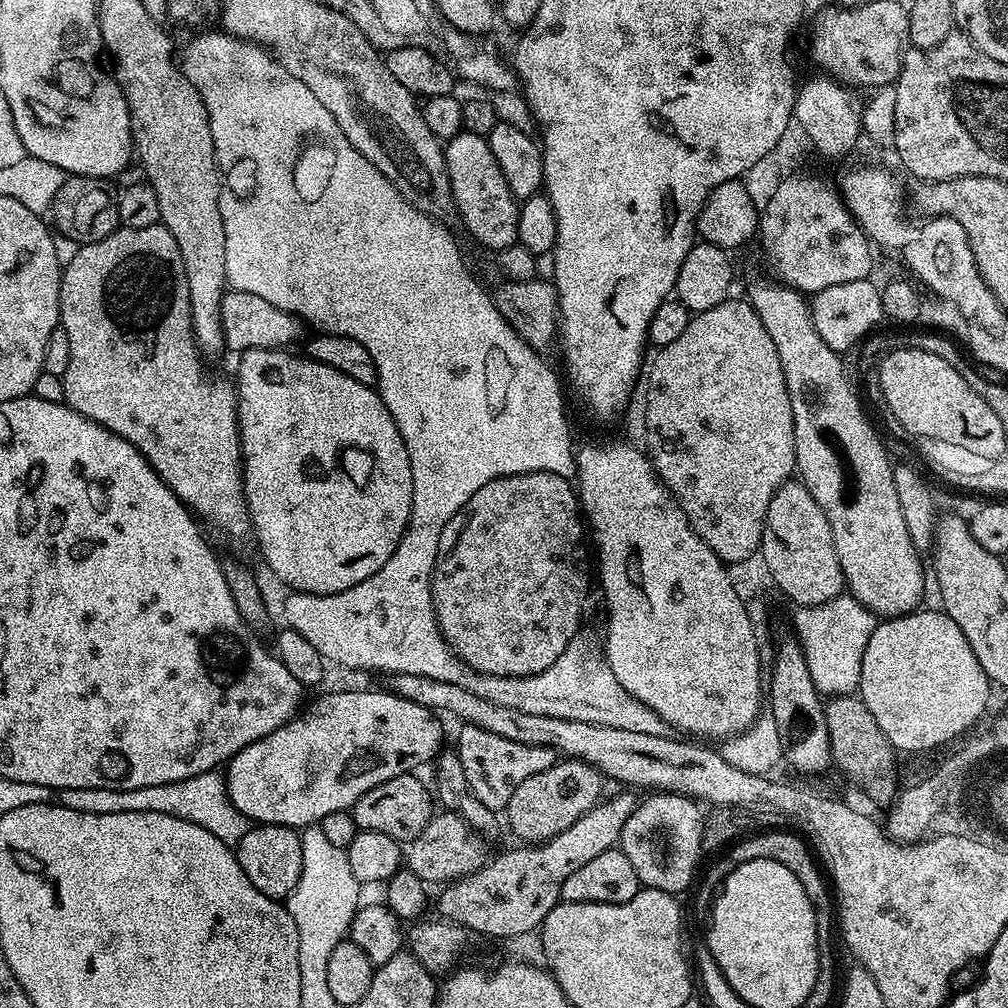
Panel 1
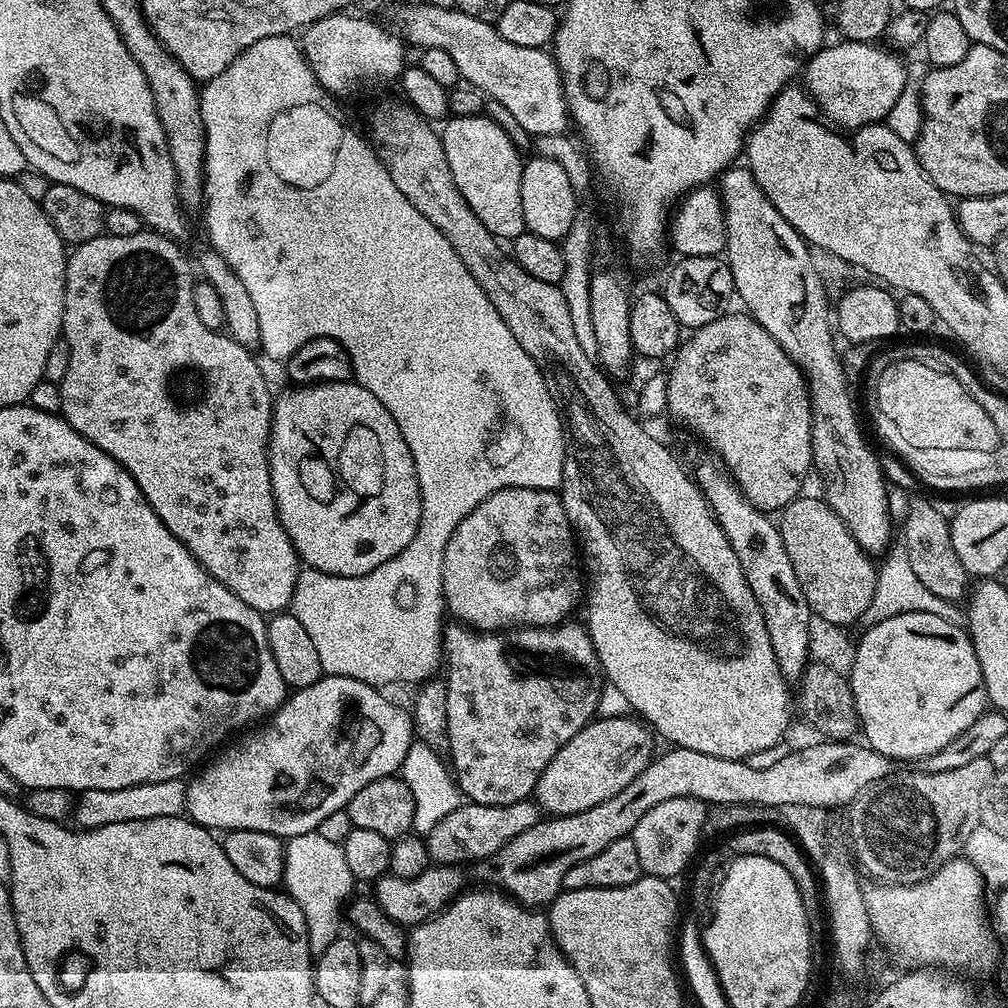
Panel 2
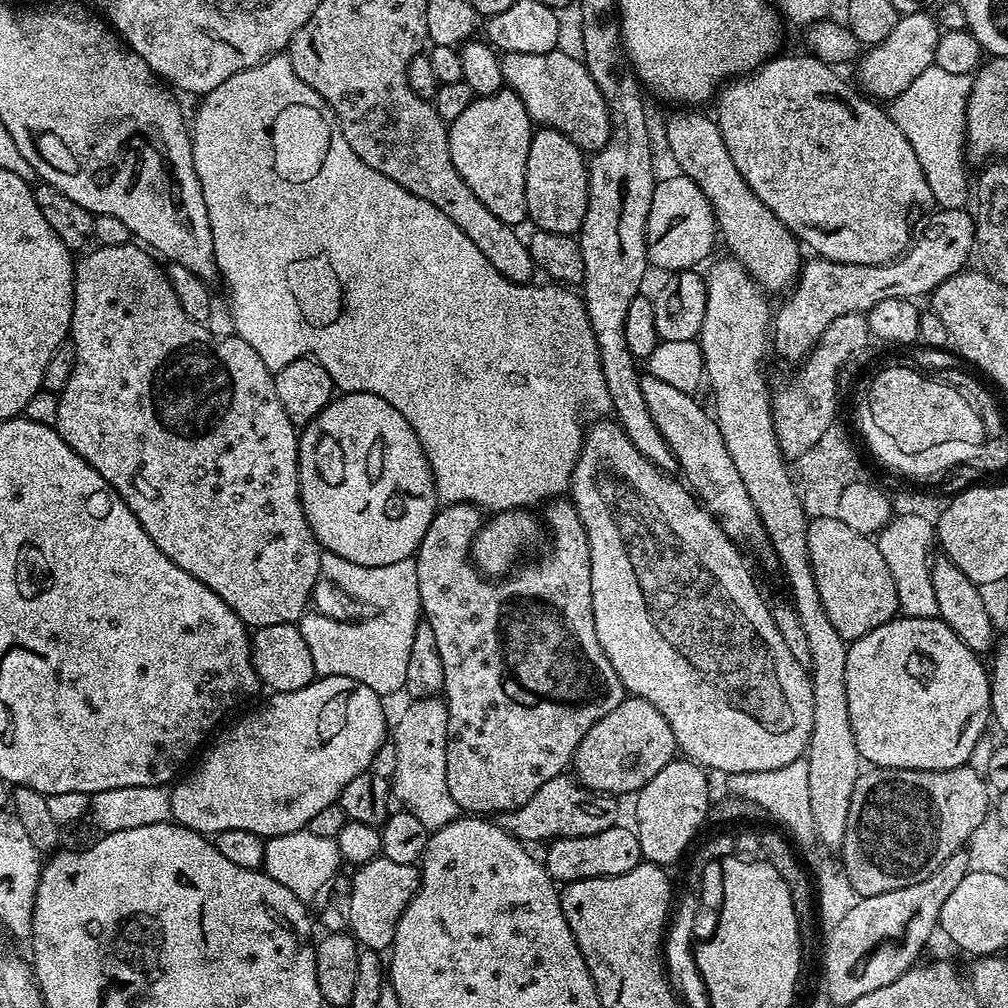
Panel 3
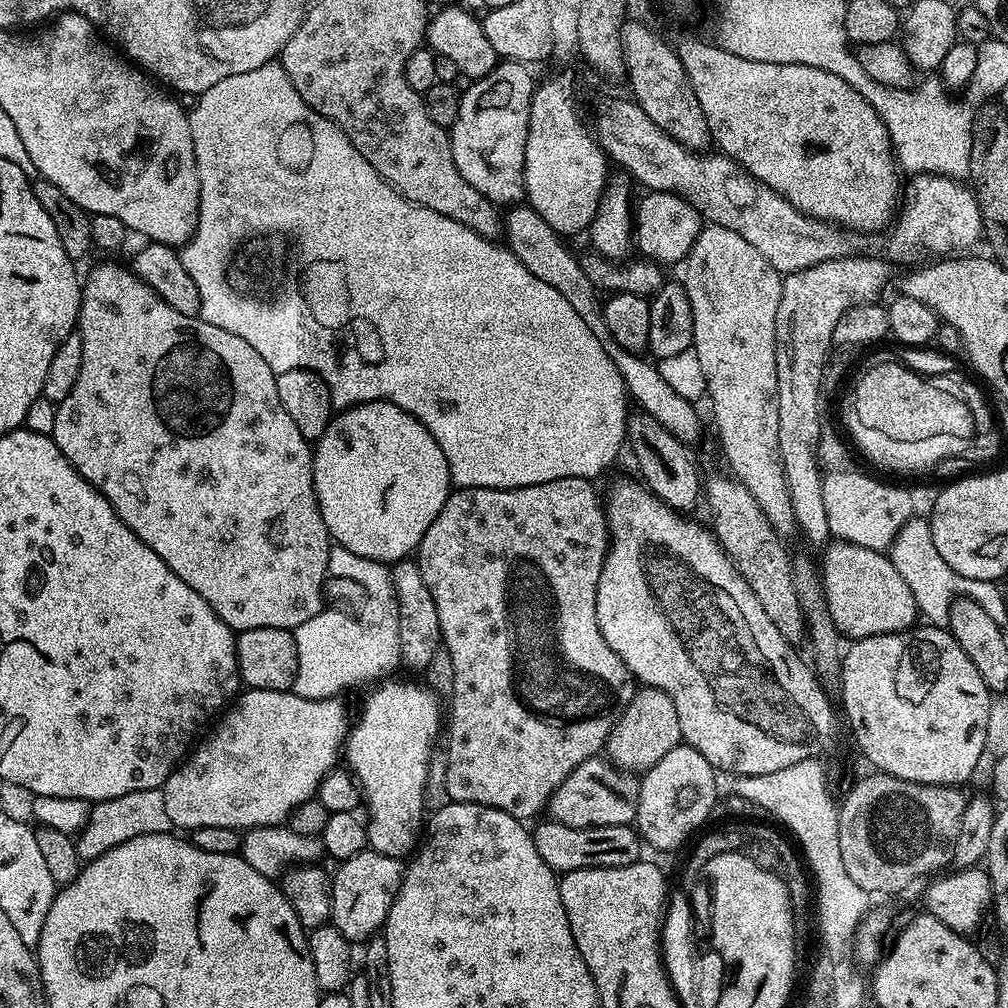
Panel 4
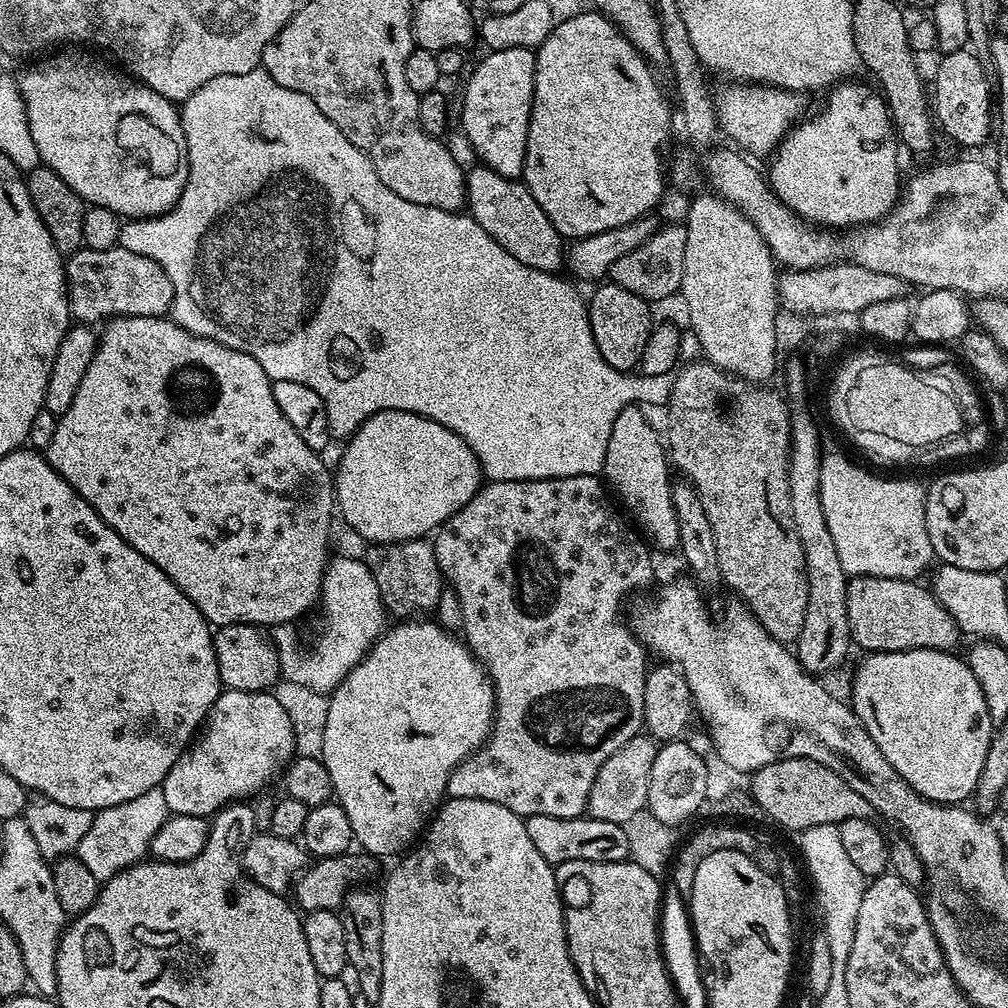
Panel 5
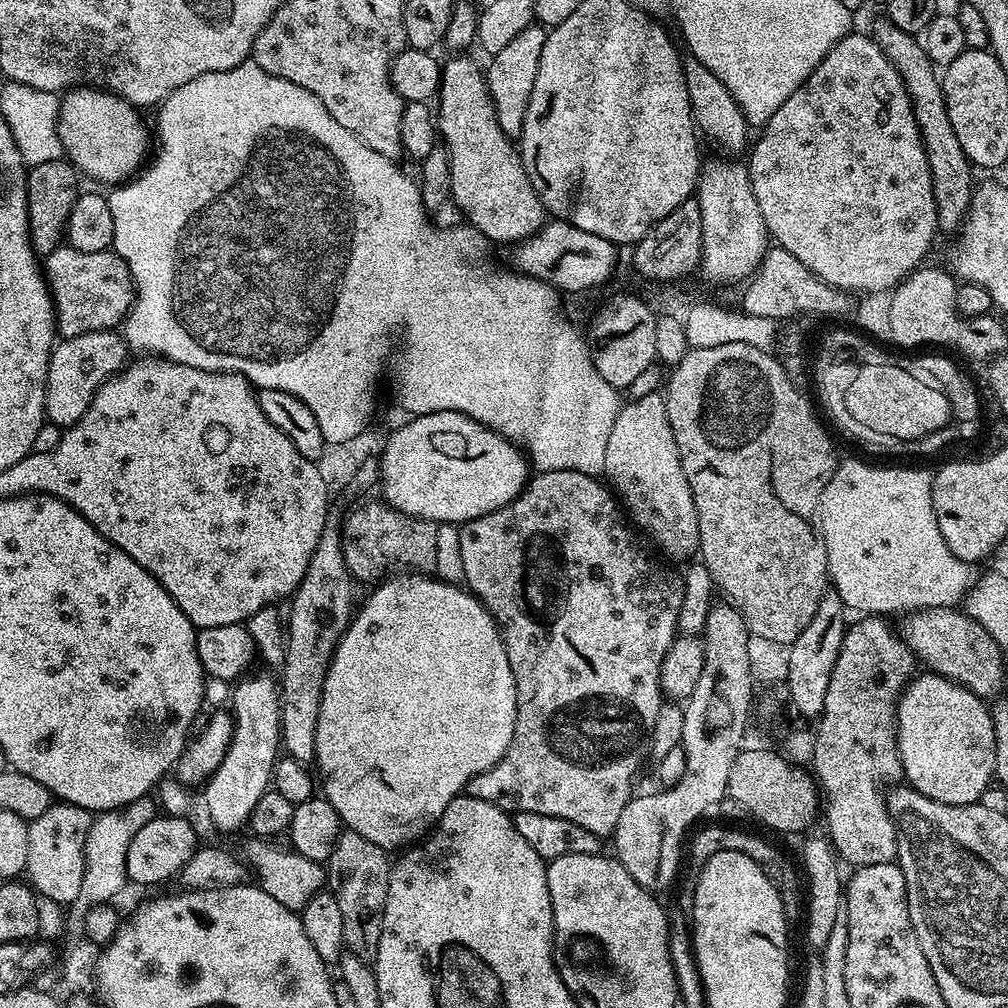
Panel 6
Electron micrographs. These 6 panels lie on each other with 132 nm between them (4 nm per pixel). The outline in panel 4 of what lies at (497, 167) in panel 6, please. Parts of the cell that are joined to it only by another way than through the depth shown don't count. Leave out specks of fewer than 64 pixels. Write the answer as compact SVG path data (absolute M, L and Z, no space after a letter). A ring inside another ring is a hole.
M521 202L509 207L507 212L502 220L502 236L506 241L506 247L516 255L518 262L522 262L522 266L526 266L526 270L530 270L530 274L534 274L534 278L542 278L546 286L554 286L554 290L558 290L558 294L562 294L562 298L566 298L566 302L570 302L570 306L578 310L582 322L586 322L586 326L594 330L594 338L598 338L602 350L610 354L610 362L618 366L618 374L622 374L622 382L629 397L635 403L637 400L640 403L639 407L654 417L663 428L670 430L672 436L689 438L688 436L698 435L700 416L696 413L697 405L682 398L682 394L674 394L670 382L662 378L659 367L651 359L630 350L622 350L622 346L614 342L610 326L606 326L601 293L594 286L594 282L586 278L586 270L580 265L577 253L572 253L564 245L567 244L565 237L555 232L546 222L546 218L542 218L542 214L538 214L527 203Z

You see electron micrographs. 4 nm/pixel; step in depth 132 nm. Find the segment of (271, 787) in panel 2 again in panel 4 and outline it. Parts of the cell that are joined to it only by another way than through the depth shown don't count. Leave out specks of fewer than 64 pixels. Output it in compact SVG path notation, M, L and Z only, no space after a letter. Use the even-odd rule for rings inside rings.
M248 688L247 690L241 691L239 695L235 697L231 707L219 717L219 720L221 719L220 725L218 725L204 741L201 739L199 743L191 749L187 759L168 775L168 780L164 783L162 791L166 798L166 810L170 814L170 822L172 825L177 829L185 828L185 830L201 828L202 826L226 826L227 828L235 828L237 830L247 830L250 828L270 826L271 824L283 825L288 817L291 816L294 808L298 807L302 802L313 799L313 797L317 795L320 783L324 780L324 775L337 767L338 760L336 760L336 755L338 755L339 752L341 755L342 745L346 740L344 708L339 704L340 702L341 701L336 698L331 700L307 700L291 690L279 692L278 690Z

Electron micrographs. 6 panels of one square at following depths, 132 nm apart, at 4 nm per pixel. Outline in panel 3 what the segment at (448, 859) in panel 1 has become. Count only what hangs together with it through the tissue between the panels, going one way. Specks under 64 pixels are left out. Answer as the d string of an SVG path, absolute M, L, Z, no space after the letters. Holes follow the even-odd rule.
M561 774L550 778L550 782L542 782L530 798L522 806L509 812L499 813L498 823L506 829L515 840L531 842L544 840L551 842L560 837L578 838L590 834L602 834L602 830L617 827L620 816L620 804L615 795L606 792L595 792L585 784L568 774Z

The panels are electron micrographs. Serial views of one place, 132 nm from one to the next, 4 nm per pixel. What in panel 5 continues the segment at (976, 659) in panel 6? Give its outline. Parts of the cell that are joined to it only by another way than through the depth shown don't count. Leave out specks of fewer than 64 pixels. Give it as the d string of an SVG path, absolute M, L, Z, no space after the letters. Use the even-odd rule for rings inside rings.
M853 576L849 579L848 589L846 590L846 618L850 622L850 630L852 631L852 639L855 647L864 648L868 652L905 652L906 650L914 650L915 648L942 648L945 650L955 649L955 644L962 639L962 633L959 625L956 624L954 618L950 618L950 614L938 602L938 598L932 593L931 587L920 585L916 580L895 580L894 578L878 578L877 576Z

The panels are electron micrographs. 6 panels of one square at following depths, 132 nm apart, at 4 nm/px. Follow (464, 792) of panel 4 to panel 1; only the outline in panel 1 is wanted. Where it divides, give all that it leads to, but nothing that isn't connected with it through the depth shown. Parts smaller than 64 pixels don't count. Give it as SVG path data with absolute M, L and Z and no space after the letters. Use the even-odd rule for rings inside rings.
M464 724L461 729L454 751L460 755L462 770L466 770L466 782L470 782L470 790L474 790L483 804L497 810L507 809L510 798L514 798L514 790L518 790L526 778L550 770L558 759L554 748L512 742L510 738L502 738L473 724Z

